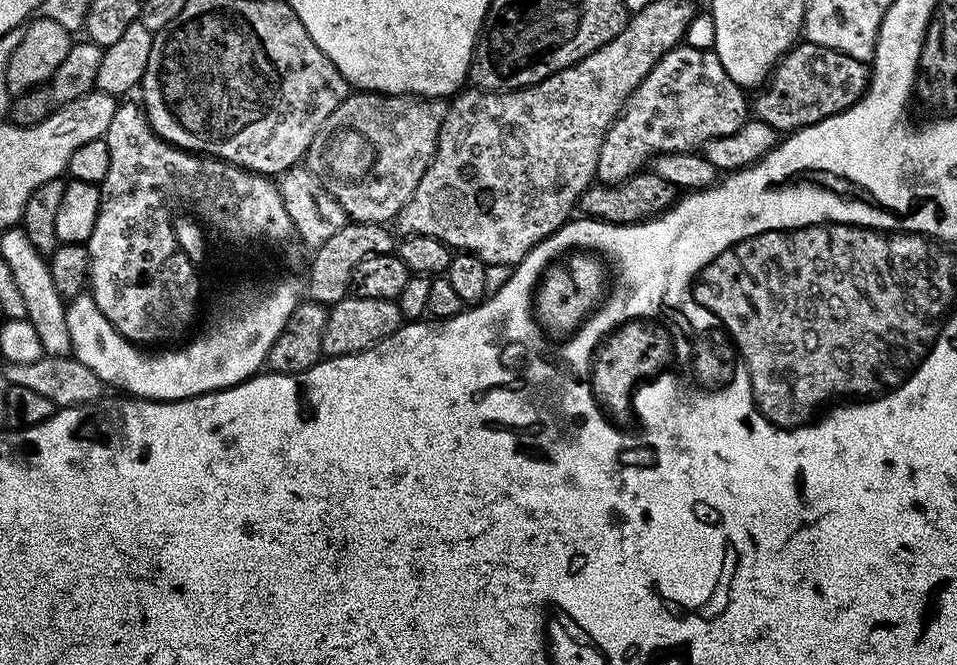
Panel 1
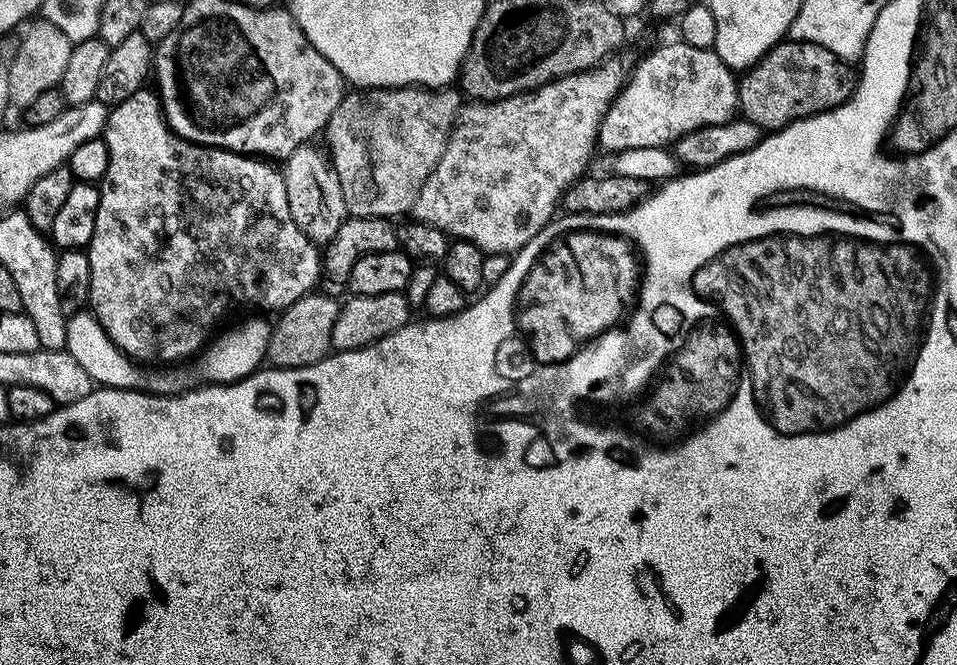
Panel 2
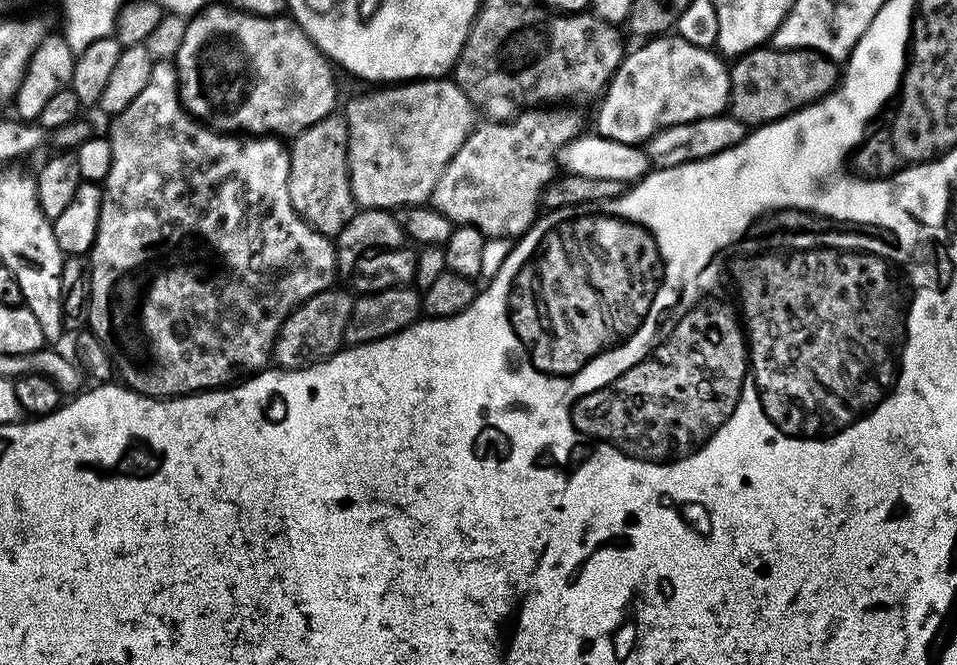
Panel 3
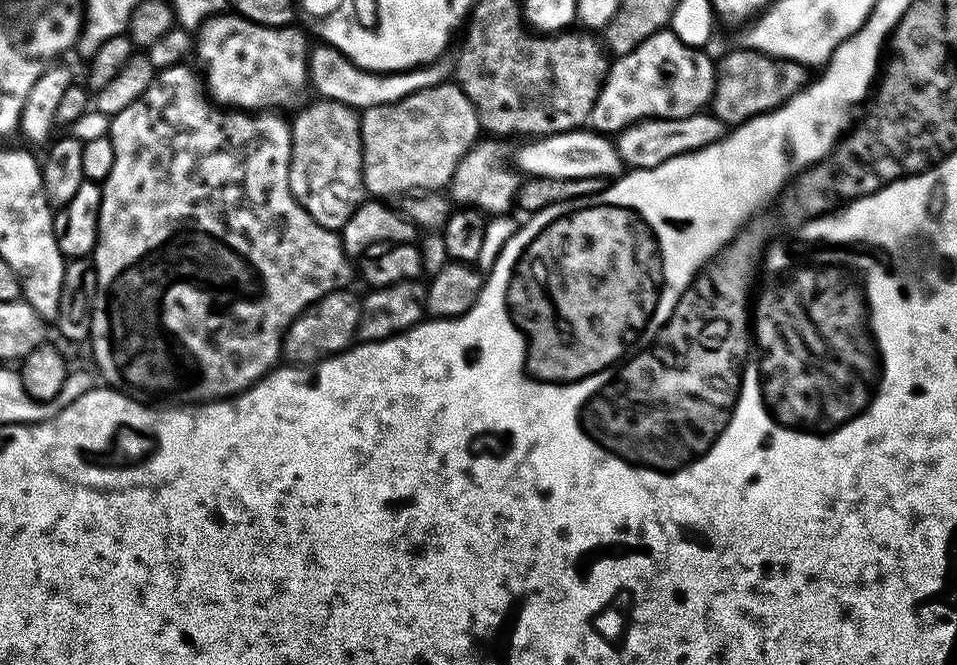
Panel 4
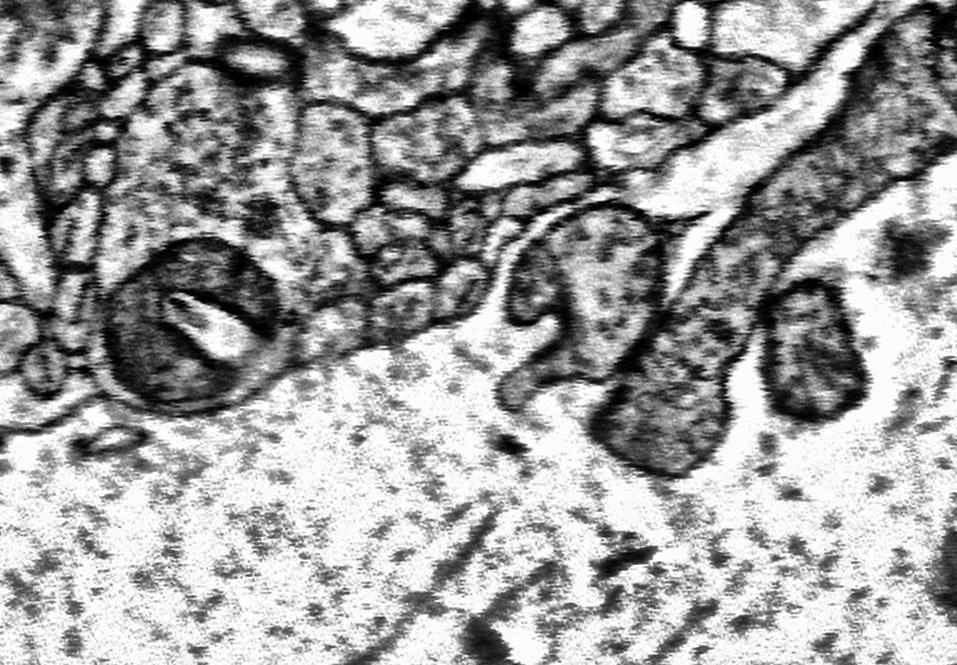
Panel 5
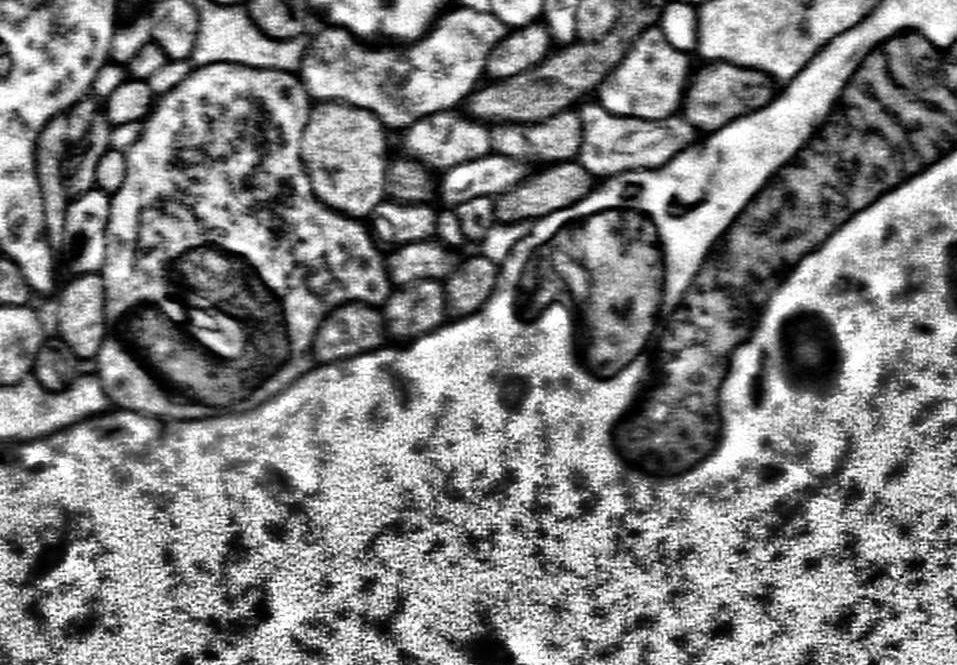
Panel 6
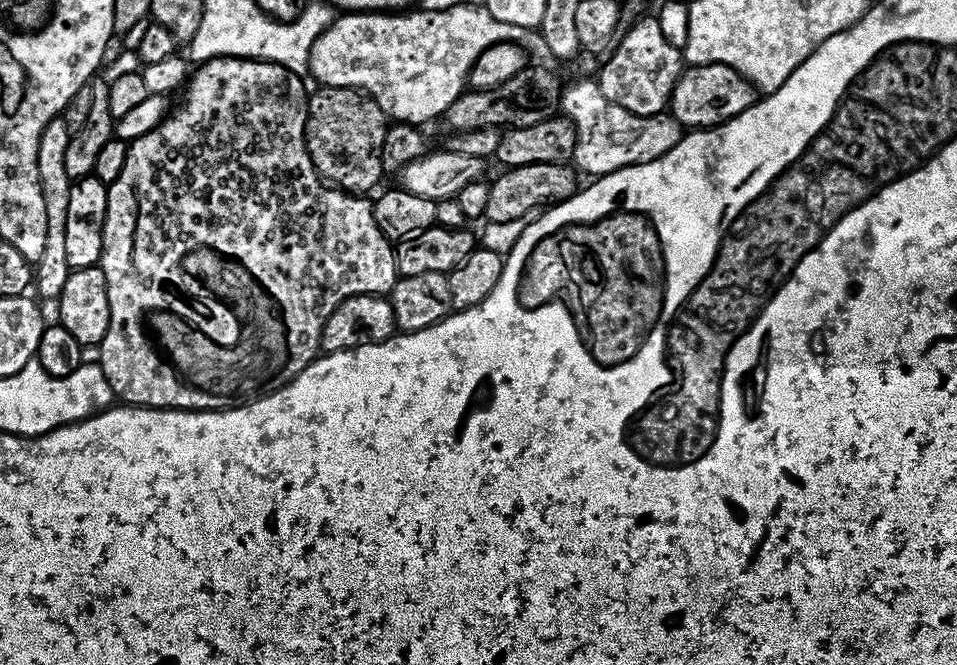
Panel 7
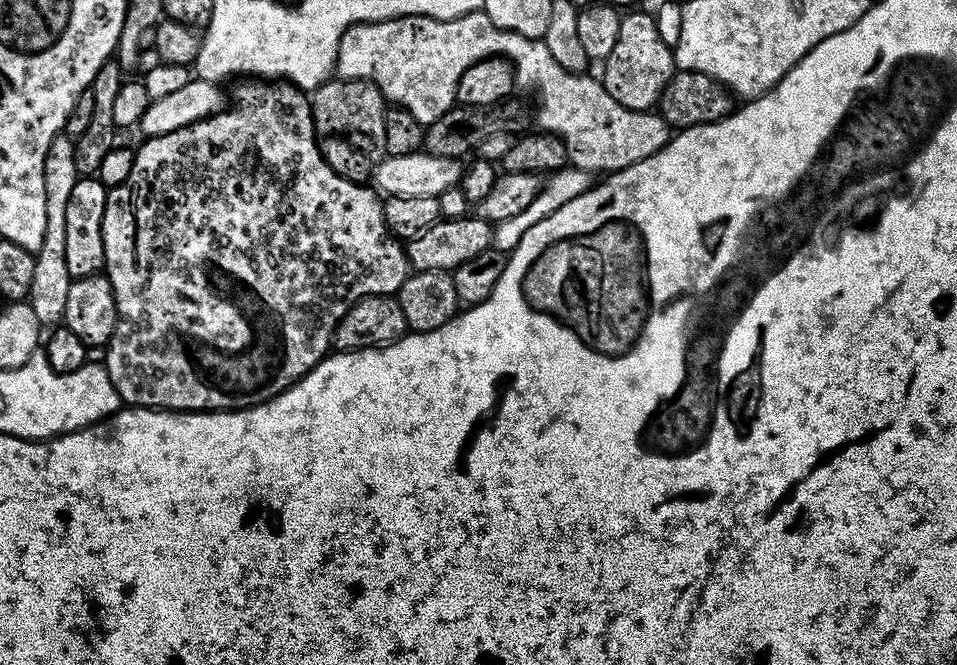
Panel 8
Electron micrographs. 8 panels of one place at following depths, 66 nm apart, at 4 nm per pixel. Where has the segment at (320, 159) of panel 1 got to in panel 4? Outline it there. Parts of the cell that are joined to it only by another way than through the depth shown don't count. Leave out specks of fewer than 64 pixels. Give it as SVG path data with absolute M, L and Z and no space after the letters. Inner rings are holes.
M452 82L418 90L393 104L363 109L359 117L364 191L372 198L447 189L458 162L482 136L470 98Z

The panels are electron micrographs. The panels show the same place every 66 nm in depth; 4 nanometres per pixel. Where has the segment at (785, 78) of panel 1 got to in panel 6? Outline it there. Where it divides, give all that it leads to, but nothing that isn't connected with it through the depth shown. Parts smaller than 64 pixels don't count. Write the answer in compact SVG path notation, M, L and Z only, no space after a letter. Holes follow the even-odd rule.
M712 62L691 77L682 105L683 119L691 116L736 116L741 120L767 108L774 99L773 77L757 68Z

